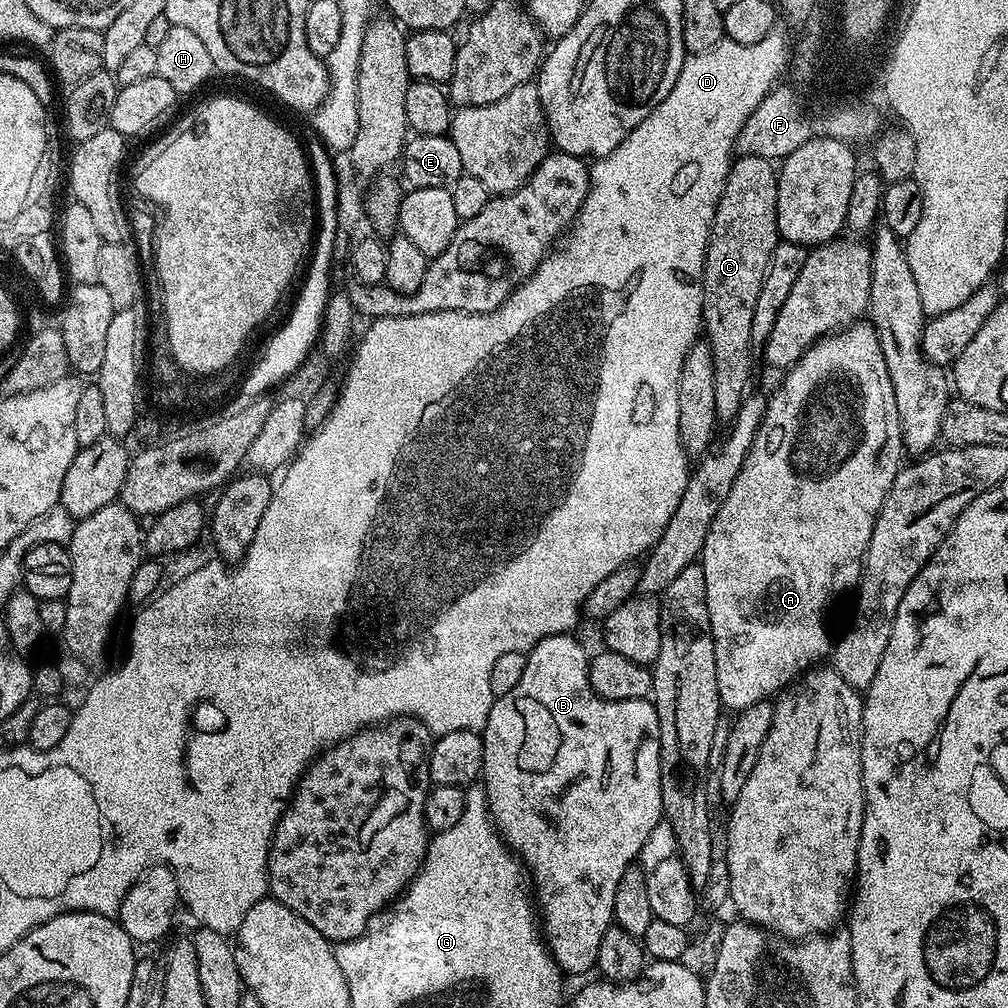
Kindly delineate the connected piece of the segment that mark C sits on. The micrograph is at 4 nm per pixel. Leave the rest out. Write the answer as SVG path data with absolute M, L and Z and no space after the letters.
M737 155L728 169L728 177L712 219L704 259L702 332L714 358L714 410L717 421L720 422L731 422L738 414L744 397L750 392L748 383L752 380L754 306L758 303L758 290L762 290L762 278L766 274L770 254L774 254L776 245L781 241L780 231L776 228L777 175L778 168L773 161L761 156Z

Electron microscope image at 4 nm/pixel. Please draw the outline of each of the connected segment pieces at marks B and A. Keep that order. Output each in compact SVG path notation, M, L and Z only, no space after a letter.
M561 634L558 636L547 636L544 640L538 641L535 646L527 653L528 661L526 662L526 670L522 673L522 682L518 682L518 686L514 686L514 690L510 690L510 694L498 696L493 699L492 709L486 718L486 726L482 729L484 738L484 770L482 773L482 787L488 795L488 815L492 817L492 823L496 825L496 829L500 832L500 837L504 839L504 843L520 857L521 861L530 869L530 880L534 885L534 904L538 909L538 920L542 925L542 935L545 944L548 945L549 952L556 959L556 964L560 967L561 973L572 976L580 976L583 972L593 971L596 968L596 959L598 958L598 946L602 946L602 934L606 934L608 928L613 927L614 921L614 894L618 891L618 882L622 882L622 874L626 874L626 870L633 867L637 863L642 846L646 842L646 838L650 838L650 830L654 830L654 826L662 823L662 794L660 793L660 731L658 730L658 714L656 706L651 699L643 700L604 700L590 686L590 674L588 673L588 662L590 652L587 652L578 641L575 635Z
M853 322L822 339L811 344L802 354L798 363L783 373L784 381L776 388L773 396L767 397L768 409L756 432L754 442L742 462L742 470L738 470L738 478L734 478L734 486L730 486L730 494L726 502L718 510L710 530L706 534L706 542L702 553L702 563L706 574L706 606L712 623L714 638L714 654L716 655L716 677L720 702L725 709L739 710L759 700L775 697L777 693L788 687L797 676L819 665L820 660L829 655L828 628L824 625L824 611L828 608L828 595L832 592L832 583L836 575L847 564L863 561L864 552L870 542L870 534L874 530L876 516L882 510L882 502L900 472L906 460L902 430L900 429L900 411L894 398L894 386L886 366L886 358L882 354L882 346L876 337L876 329L871 323Z

